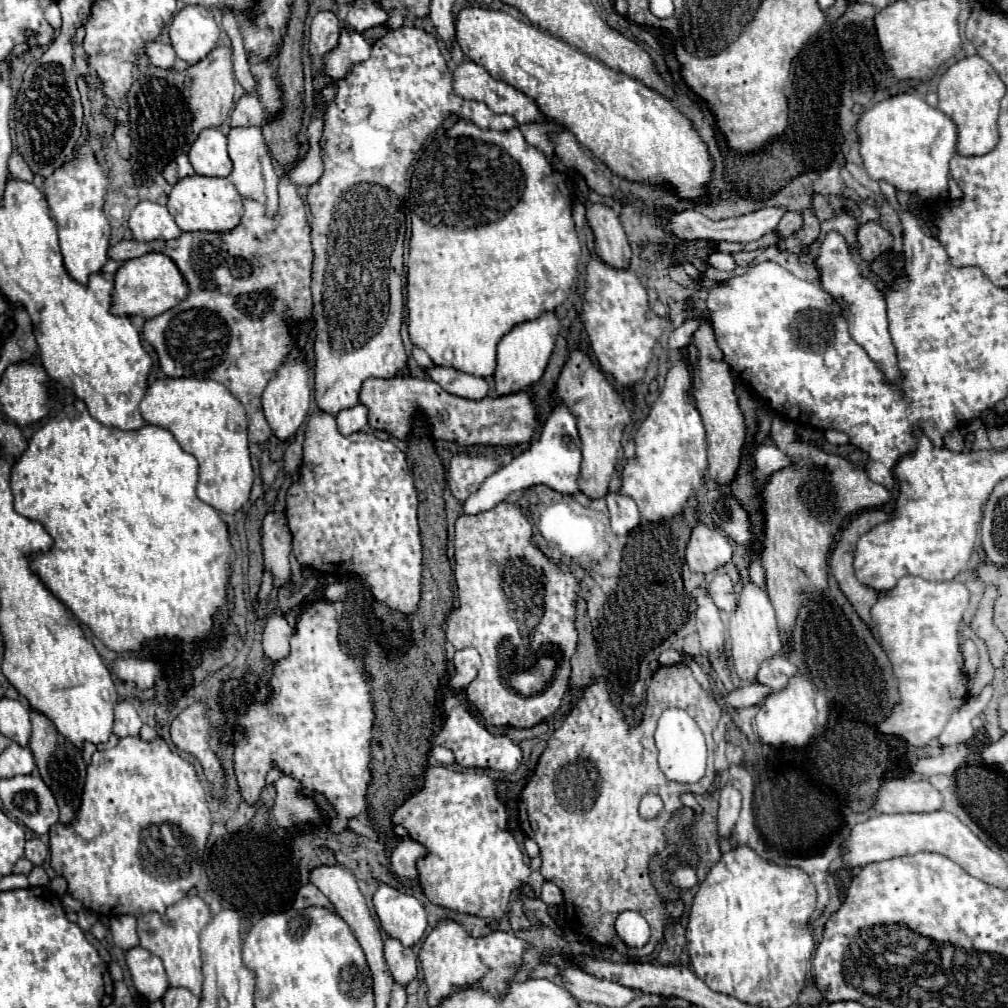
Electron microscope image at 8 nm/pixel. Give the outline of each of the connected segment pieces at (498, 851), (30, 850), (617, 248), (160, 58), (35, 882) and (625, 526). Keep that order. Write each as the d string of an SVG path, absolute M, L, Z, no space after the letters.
M445 765L425 767L423 787L413 791L393 813L393 823L403 825L409 837L427 849L427 855L419 859L419 883L425 897L445 909L479 915L479 917L503 917L511 891L529 879L529 867L523 863L523 853L507 827L507 809L497 797L495 781L483 773L453 771Z
M39 837L29 839L27 845L25 845L25 857L27 857L33 865L41 865L41 863L45 861L47 853L49 853L49 847L47 847Z
M591 205L587 209L587 219L597 239L597 255L609 267L627 269L631 263L631 247L615 211L607 205Z
M151 41L145 45L145 55L149 57L151 65L155 67L163 67L163 69L171 69L175 63L175 51L171 45L159 43L159 41Z
M35 867L31 873L29 873L29 885L31 887L45 887L49 883L49 877L45 873L43 867Z
M607 493L605 497L611 517L611 529L615 535L629 535L639 525L639 511L633 499L627 499L619 493Z

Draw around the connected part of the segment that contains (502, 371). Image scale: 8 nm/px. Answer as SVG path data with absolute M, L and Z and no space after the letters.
M555 311L543 313L531 321L523 321L503 335L503 339L497 345L497 371L495 371L495 387L499 395L519 393L541 379L557 335L559 335L559 317Z

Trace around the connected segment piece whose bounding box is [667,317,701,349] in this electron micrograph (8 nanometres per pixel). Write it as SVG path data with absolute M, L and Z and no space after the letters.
M691 317L681 327L677 327L675 331L671 331L669 333L669 339L667 339L667 347L669 349L683 349L683 347L687 347L689 341L691 341L691 335L695 331L695 327L699 327L699 321L701 319Z

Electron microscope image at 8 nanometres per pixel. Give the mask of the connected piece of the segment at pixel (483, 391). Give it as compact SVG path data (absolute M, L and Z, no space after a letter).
M433 367L429 369L429 375L435 383L439 383L447 393L465 397L465 399L483 399L489 393L489 383L483 377L467 375L457 369L445 369L445 367Z

